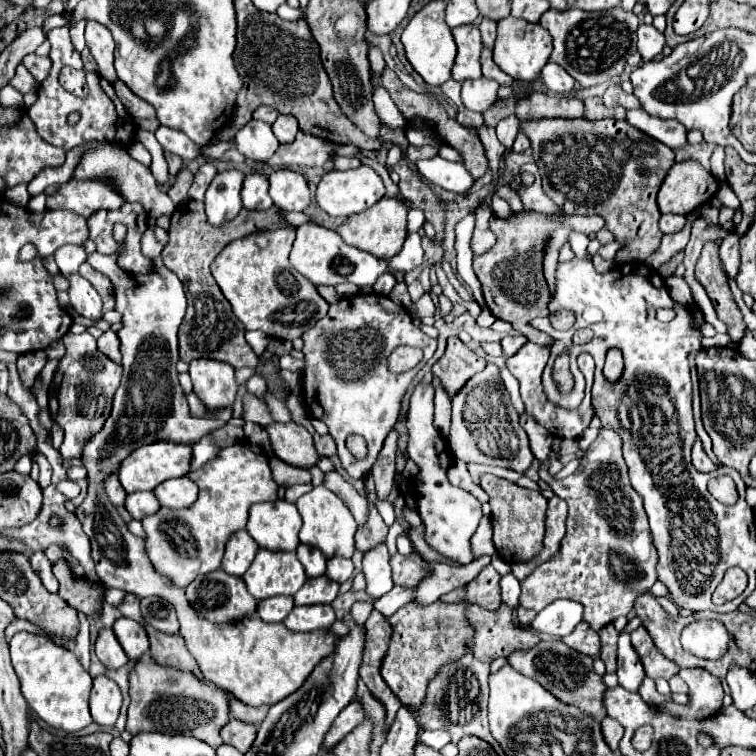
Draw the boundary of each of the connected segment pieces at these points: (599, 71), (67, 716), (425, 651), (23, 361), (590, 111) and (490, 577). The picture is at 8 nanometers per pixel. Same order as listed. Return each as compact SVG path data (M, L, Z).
M571 7L567 11L549 9L543 13L539 23L553 37L553 53L549 59L561 65L585 89L605 83L615 75L621 75L627 57L637 51L635 31L639 19L633 11L623 11L621 7L597 13L589 13L579 7Z
M21 631L13 635L9 645L11 645L11 661L21 681L21 693L27 699L29 709L49 727L63 729L67 733L75 733L87 727L91 723L89 691L93 679L81 667L79 659L69 649L55 645L47 635Z
M433 603L427 607L405 605L389 619L393 627L393 637L387 657L383 659L383 679L403 705L415 709L419 701L423 701L427 683L439 671L439 665L445 665L447 661L453 661L467 651L471 627L467 625L463 605L449 603Z
M43 351L19 355L17 373L19 373L19 379L21 379L21 383L23 383L23 387L25 387L27 391L33 389L35 379L37 379L37 375L39 375L39 371L43 369L45 363L47 363L47 359L45 359L45 353L43 353Z
M587 97L583 103L585 103L585 117L587 119L605 119L605 117L623 119L625 117L623 107L605 107L601 97Z
M487 565L469 585L467 585L467 601L479 603L485 609L497 609L501 605L499 595L499 573Z

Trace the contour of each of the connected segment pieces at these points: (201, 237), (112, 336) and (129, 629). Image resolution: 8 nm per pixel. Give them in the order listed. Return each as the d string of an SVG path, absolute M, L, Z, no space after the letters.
M185 201L177 205L171 217L169 243L163 249L163 263L171 271L175 271L187 295L187 315L183 317L183 323L179 327L179 355L185 363L207 357L207 359L225 361L231 367L257 367L257 355L251 351L251 347L245 341L245 329L243 325L239 325L239 319L231 313L231 305L227 305L223 293L219 293L219 287L211 277L209 265L219 255L219 251L233 239L269 229L273 225L289 227L289 221L283 217L283 213L277 207L271 207L267 211L241 209L241 213L233 221L227 221L227 225L211 227L207 223L203 203Z
M105 331L99 339L97 339L97 345L99 345L99 349L111 359L111 361L115 361L115 363L119 363L121 361L121 353L119 353L119 337L117 337L117 333L115 331Z
M119 617L113 625L113 633L121 641L121 647L125 649L125 653L131 661L137 661L143 653L149 651L149 637L137 621Z

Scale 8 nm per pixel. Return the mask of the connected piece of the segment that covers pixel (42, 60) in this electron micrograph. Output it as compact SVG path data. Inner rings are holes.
M35 53L27 55L27 57L23 59L23 65L29 69L29 73L31 73L35 79L45 79L47 73L49 73L49 69L51 69L49 57L39 57L39 55L35 55Z

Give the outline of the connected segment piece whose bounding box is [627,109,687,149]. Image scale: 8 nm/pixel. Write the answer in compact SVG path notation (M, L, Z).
M643 109L639 111L627 111L627 121L641 129L643 133L655 137L657 141L665 143L671 149L681 149L687 145L687 129L673 119L657 119L645 113Z

